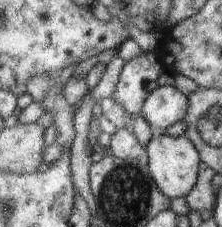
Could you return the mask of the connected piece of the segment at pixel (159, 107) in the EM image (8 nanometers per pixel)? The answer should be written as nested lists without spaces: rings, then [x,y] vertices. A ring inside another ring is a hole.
[[[174,86],[156,87],[142,107],[142,115],[151,127],[168,131],[186,118],[191,100]]]

